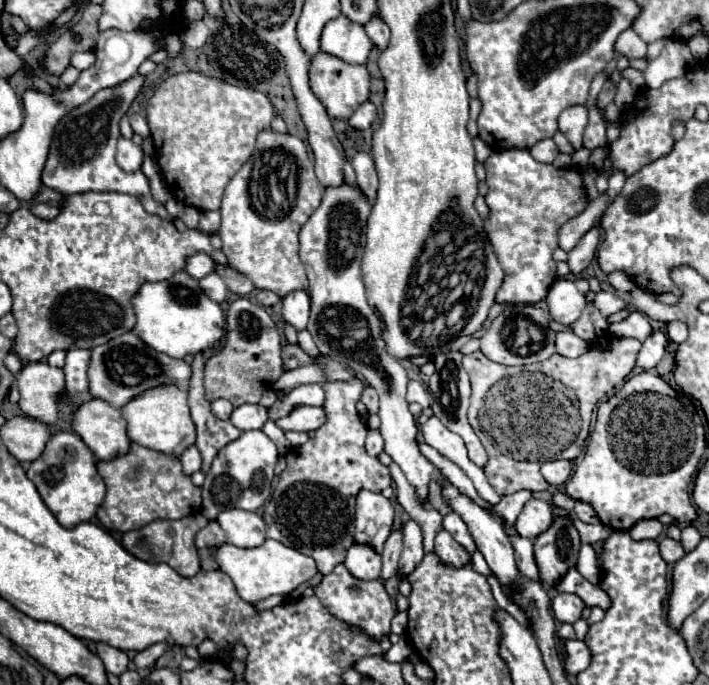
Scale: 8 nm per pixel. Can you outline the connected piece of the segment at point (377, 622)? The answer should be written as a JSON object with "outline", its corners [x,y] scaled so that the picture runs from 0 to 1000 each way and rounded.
{"outline":[[[475,823],[470,829],[470,835],[456,841],[453,850],[444,855],[444,870],[453,876],[453,882],[458,888],[467,891],[467,896],[487,905],[489,911],[506,914],[509,920],[515,920],[529,934],[535,934],[540,926],[551,923],[549,908],[557,896],[557,888],[554,888],[551,873],[543,861],[543,853],[535,844],[526,850],[515,850],[515,847],[498,844],[498,838],[492,838],[492,832],[484,823]]]}

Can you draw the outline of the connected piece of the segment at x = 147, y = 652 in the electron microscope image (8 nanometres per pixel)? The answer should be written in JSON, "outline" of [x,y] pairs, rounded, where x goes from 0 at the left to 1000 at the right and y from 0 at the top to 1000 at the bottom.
{"outline":[[[216,940],[216,943],[193,952],[190,961],[188,961],[188,969],[190,969],[193,975],[210,975],[210,972],[216,972],[219,964],[221,964],[230,952],[236,952],[236,949],[238,949],[236,940]]]}

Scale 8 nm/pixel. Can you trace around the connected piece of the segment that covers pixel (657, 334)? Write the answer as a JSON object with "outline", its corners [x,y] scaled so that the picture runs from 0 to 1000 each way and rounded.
{"outline":[[[924,482],[910,499],[907,499],[907,508],[898,520],[898,534],[915,540],[915,537],[924,537],[927,528],[935,523],[935,514],[938,514],[938,505],[941,505],[941,491],[932,485],[932,482]]]}

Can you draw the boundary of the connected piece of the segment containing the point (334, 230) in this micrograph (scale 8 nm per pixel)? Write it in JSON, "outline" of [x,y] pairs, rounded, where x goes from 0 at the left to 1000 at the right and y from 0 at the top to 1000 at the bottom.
{"outline":[[[484,266],[481,272],[464,272],[464,277],[456,280],[450,304],[436,315],[430,330],[422,339],[422,374],[425,382],[430,385],[433,406],[436,406],[436,432],[439,432],[439,464],[433,482],[441,488],[441,496],[453,517],[467,520],[470,526],[492,534],[501,546],[512,549],[520,564],[526,564],[535,575],[535,610],[537,610],[537,636],[543,642],[543,660],[551,666],[557,677],[568,686],[571,698],[577,707],[585,712],[591,727],[599,727],[605,718],[605,704],[616,692],[614,680],[591,660],[588,654],[588,619],[583,604],[574,596],[571,584],[571,566],[574,566],[574,543],[566,534],[560,523],[554,523],[546,514],[543,496],[537,493],[537,464],[535,458],[520,447],[518,441],[518,423],[512,415],[512,400],[509,400],[509,374],[515,362],[515,330],[518,330],[518,315],[523,309],[523,292],[515,286],[515,280],[506,272],[492,272]]]}

